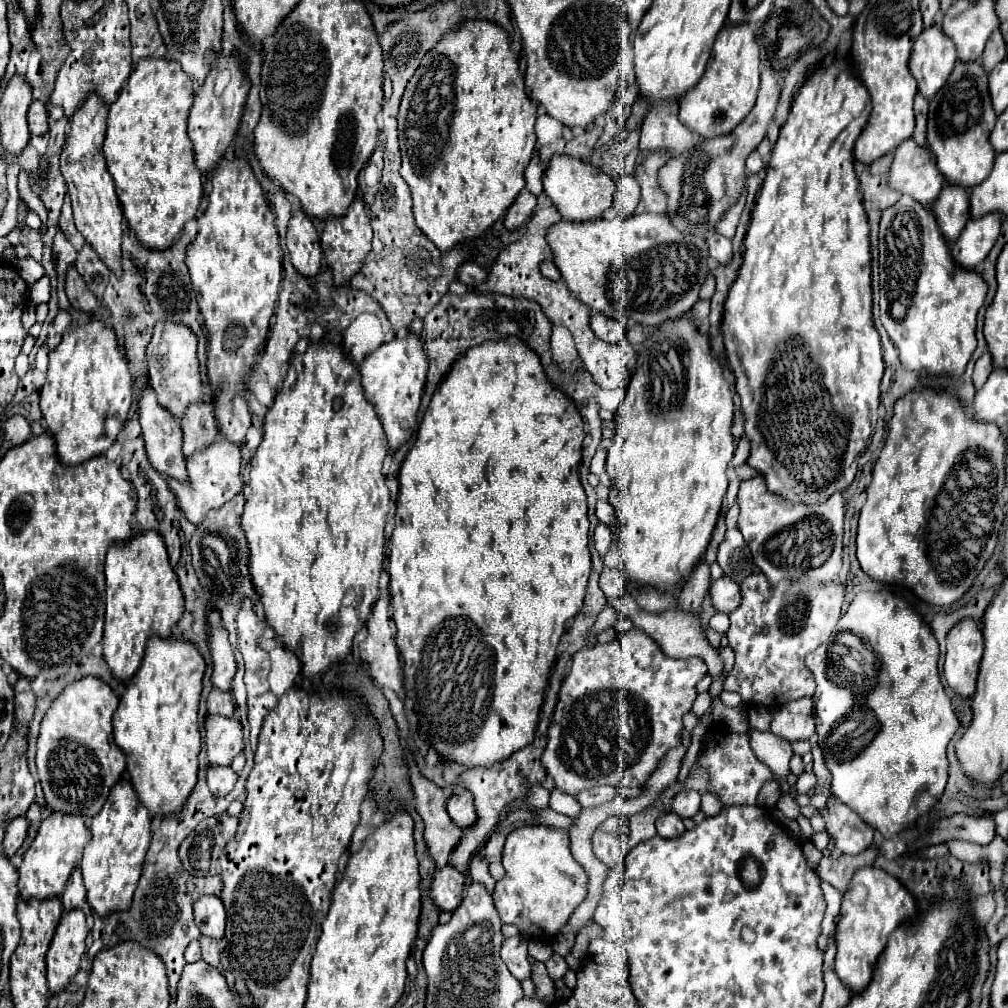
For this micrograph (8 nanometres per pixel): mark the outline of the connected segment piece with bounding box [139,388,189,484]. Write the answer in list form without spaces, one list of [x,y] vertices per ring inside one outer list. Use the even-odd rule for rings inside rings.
[[[149,388],[139,400],[139,422],[141,422],[141,428],[143,428],[145,450],[147,450],[147,458],[149,458],[151,466],[159,474],[163,474],[167,478],[175,478],[181,484],[187,484],[189,474],[187,474],[185,456],[183,456],[183,430],[175,422],[175,418],[171,418],[171,414],[159,406],[159,402],[155,398],[155,392],[151,392]]]

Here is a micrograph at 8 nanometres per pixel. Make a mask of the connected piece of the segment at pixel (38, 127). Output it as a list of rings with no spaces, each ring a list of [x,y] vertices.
[[[35,100],[29,108],[29,132],[31,136],[43,136],[49,132],[49,114],[47,114],[47,108],[43,102]]]

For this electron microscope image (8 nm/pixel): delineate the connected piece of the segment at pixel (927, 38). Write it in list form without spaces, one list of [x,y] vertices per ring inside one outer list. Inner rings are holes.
[[[939,26],[923,30],[915,40],[909,62],[911,72],[919,84],[919,92],[925,94],[925,98],[933,98],[939,86],[947,82],[947,74],[951,74],[955,62],[957,50],[951,38],[943,36]]]

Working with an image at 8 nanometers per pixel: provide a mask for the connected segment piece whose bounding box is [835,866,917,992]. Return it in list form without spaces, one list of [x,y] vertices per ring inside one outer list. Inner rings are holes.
[[[875,866],[859,868],[853,874],[847,892],[843,894],[835,936],[837,942],[835,974],[841,978],[841,982],[849,986],[853,992],[861,992],[871,980],[873,964],[877,962],[877,956],[885,950],[889,934],[899,924],[913,918],[915,912],[917,912],[915,898],[897,878]]]

